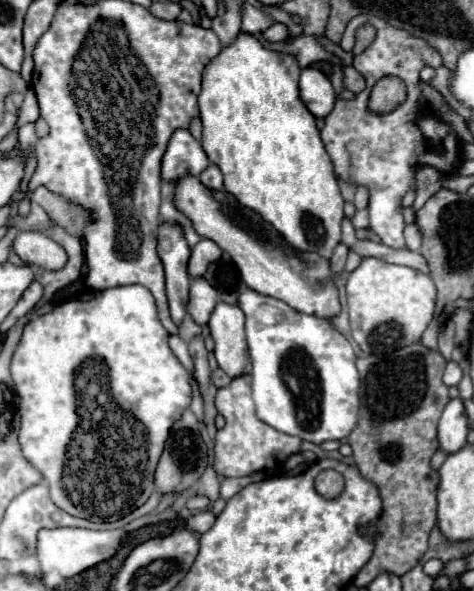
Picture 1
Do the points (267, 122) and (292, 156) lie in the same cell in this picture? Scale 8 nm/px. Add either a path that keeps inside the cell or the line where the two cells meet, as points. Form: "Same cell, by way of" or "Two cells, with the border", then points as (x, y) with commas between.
Same cell, by way of (283, 140)

